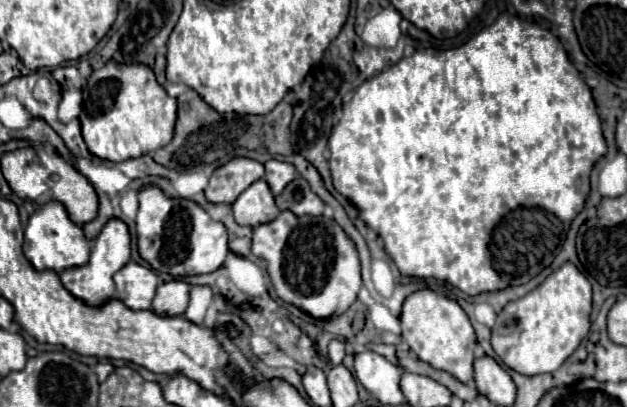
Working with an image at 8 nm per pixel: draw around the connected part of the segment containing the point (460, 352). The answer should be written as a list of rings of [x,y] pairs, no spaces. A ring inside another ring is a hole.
[[[423,289],[405,299],[403,313],[399,319],[403,329],[401,337],[421,361],[429,363],[435,369],[451,373],[457,381],[465,385],[473,383],[473,361],[475,361],[475,343],[477,343],[475,329],[467,313],[455,301],[431,289]]]

